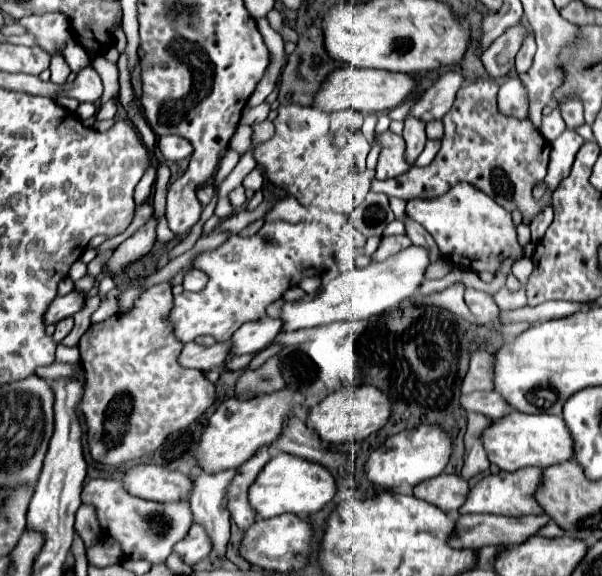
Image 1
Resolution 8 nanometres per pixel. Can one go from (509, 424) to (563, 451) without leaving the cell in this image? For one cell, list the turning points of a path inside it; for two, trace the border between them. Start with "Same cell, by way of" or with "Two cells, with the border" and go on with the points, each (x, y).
Same cell, by way of (509, 425), (530, 426), (551, 445)

